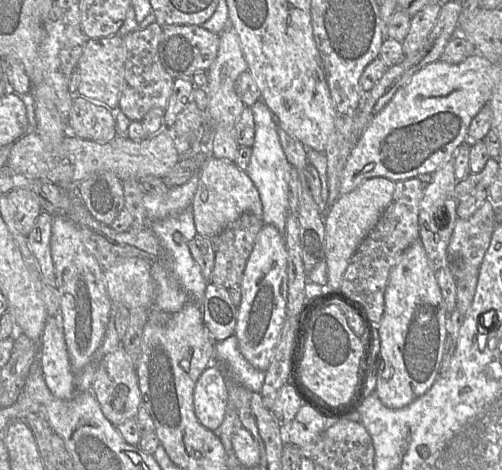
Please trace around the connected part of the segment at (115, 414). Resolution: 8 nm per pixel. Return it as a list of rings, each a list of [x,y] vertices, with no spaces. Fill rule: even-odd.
[[[120,346],[117,350],[107,354],[98,364],[93,377],[91,392],[98,401],[104,416],[115,426],[122,422],[136,418],[141,406],[141,394],[133,364]]]

